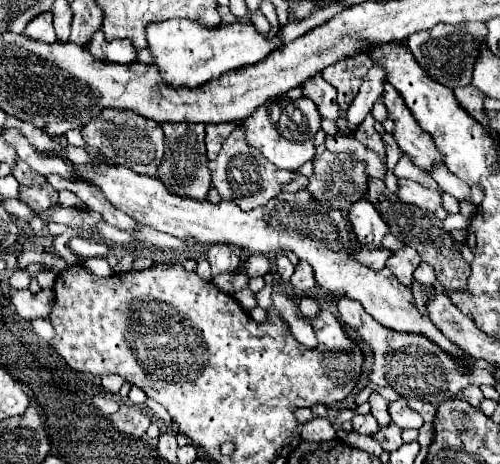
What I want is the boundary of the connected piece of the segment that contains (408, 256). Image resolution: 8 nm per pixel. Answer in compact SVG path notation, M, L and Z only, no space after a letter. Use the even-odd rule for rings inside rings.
M403 247L393 253L393 257L387 261L387 267L395 273L399 283L411 285L413 271L419 263L421 263L421 257L417 255L417 251L413 247Z

